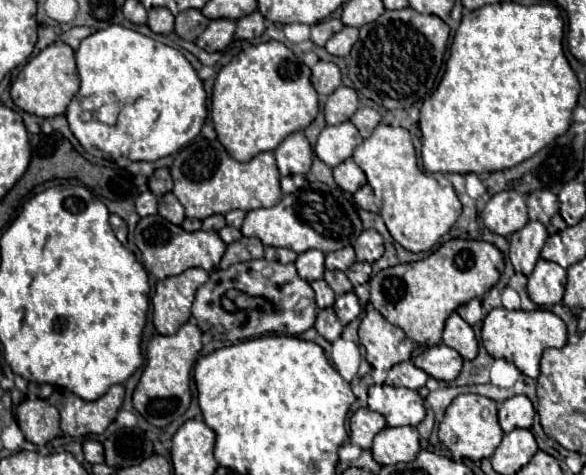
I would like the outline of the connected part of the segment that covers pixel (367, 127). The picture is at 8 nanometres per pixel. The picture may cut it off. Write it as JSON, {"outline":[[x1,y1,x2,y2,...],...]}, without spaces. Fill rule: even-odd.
{"outline":[[362,107,362,109,358,109,354,113,354,117,350,121,356,125,356,129,360,131,360,135,366,139,366,137,372,135,372,131,376,129,376,125,380,123,380,115,372,107]]}

